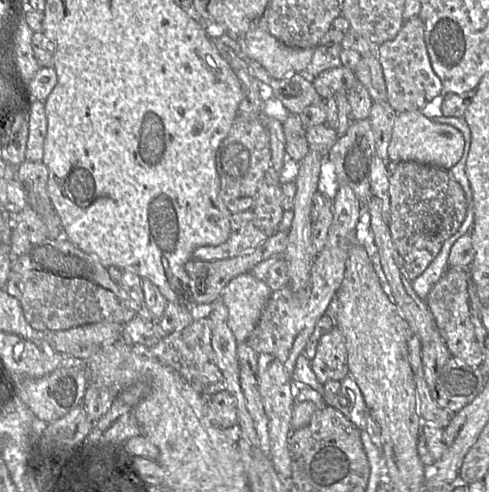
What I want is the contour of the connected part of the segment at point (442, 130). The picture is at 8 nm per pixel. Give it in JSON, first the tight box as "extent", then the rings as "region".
{"extent":[388,110,465,169],"region":[[[421,110],[398,113],[388,146],[392,162],[412,161],[451,169],[462,157],[465,147],[463,134],[455,127],[434,121]]]}

